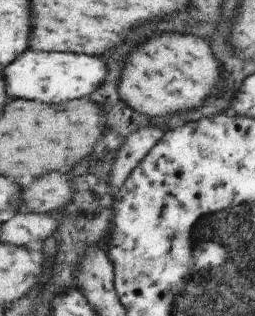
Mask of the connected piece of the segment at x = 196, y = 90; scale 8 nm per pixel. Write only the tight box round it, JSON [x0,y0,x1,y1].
[117,33,223,116]

